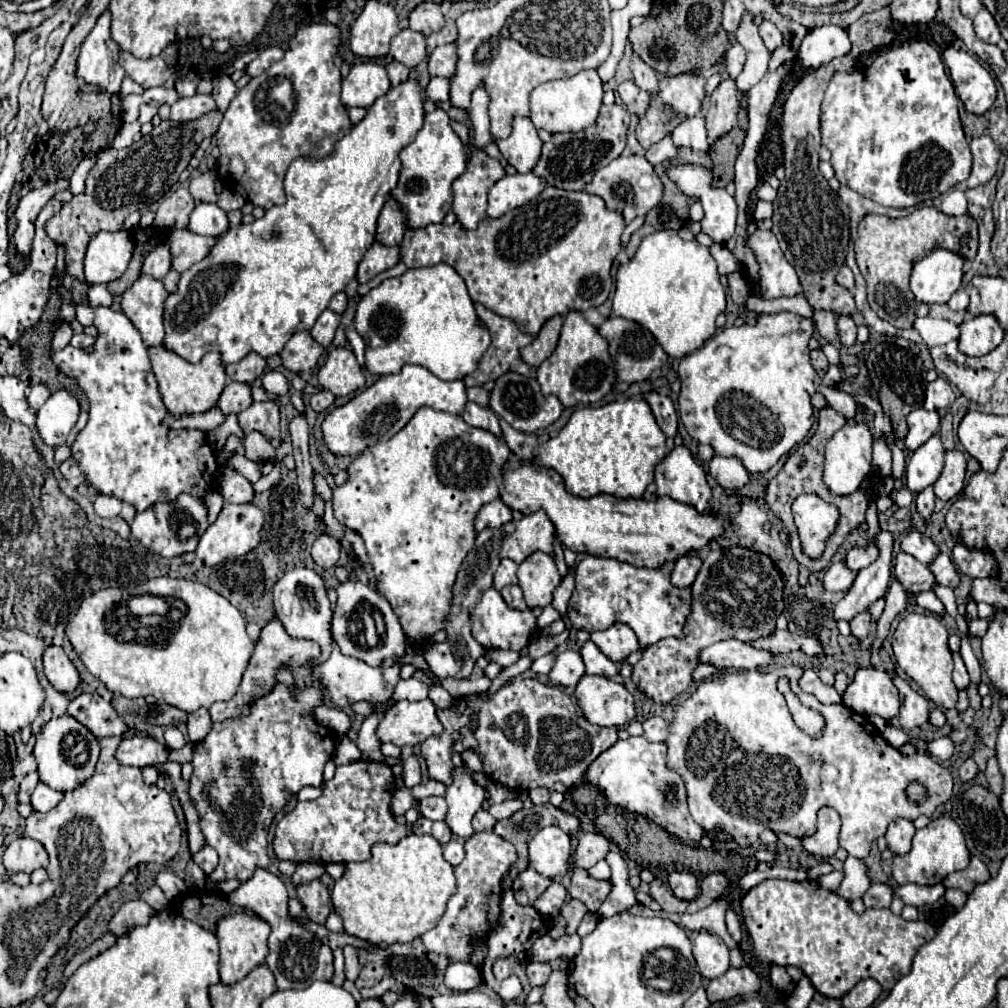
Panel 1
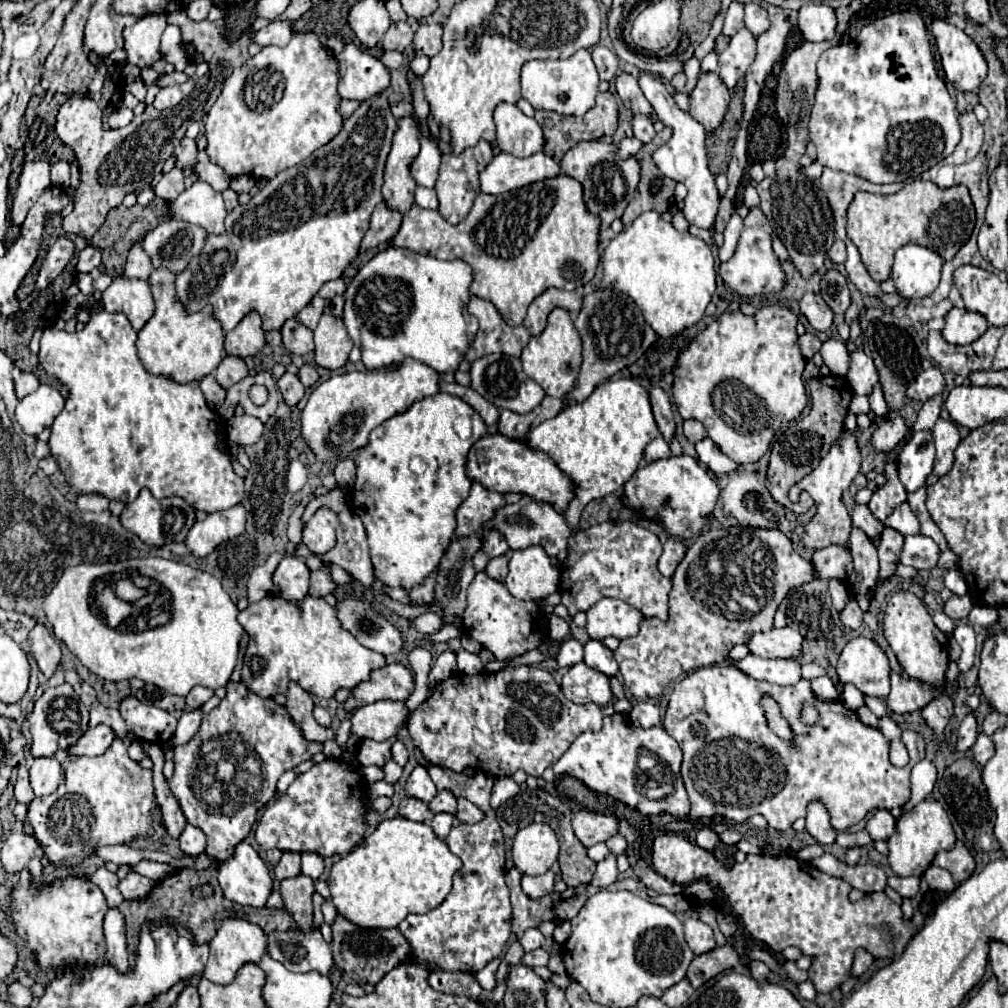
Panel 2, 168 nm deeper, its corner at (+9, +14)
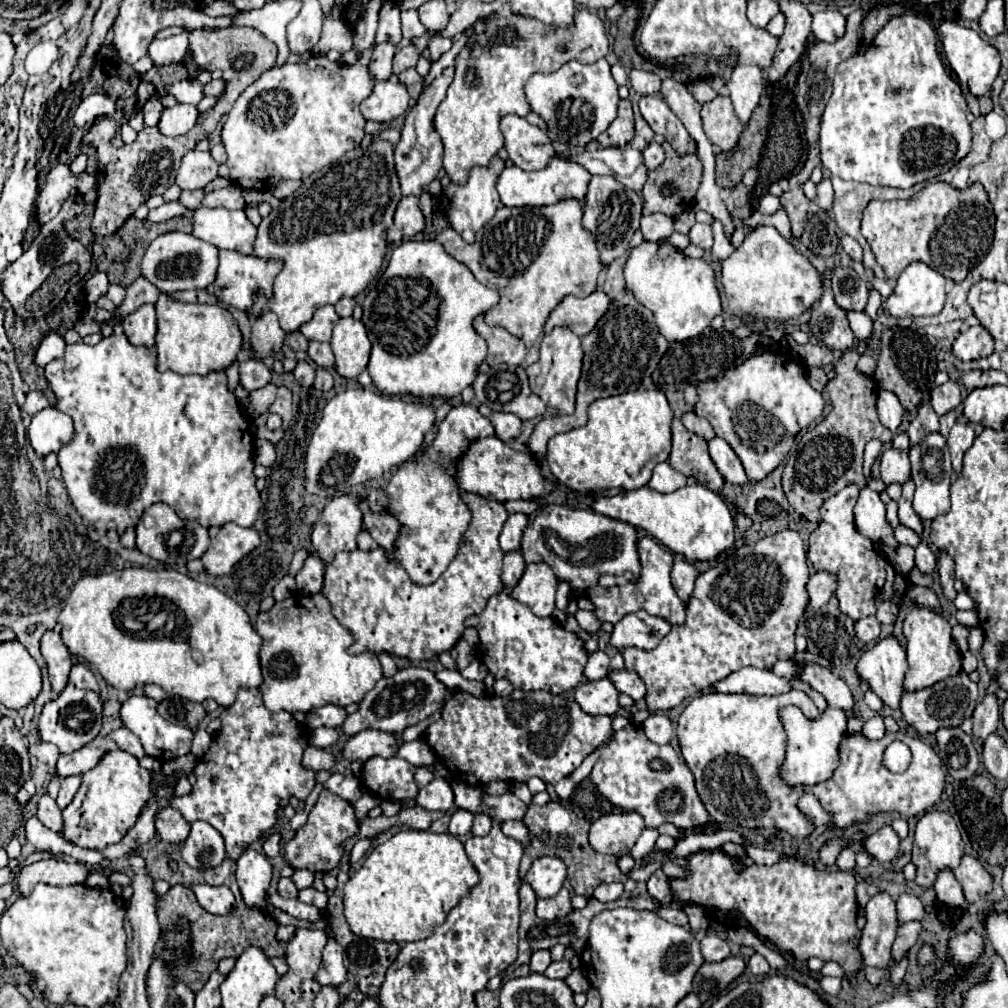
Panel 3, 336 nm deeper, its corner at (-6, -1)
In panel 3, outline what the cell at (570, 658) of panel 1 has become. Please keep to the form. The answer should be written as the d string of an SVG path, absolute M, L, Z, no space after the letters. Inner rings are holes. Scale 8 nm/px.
M596 650L594 654L588 656L588 662L586 662L586 668L584 668L584 676L588 680L600 680L600 678L606 678L610 666L608 666L610 658L602 652L602 650Z

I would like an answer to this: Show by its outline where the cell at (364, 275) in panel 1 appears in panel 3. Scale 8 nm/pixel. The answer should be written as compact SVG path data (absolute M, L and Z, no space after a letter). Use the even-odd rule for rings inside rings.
M406 196L400 200L394 216L394 224L388 230L388 244L412 240L424 230L424 216L418 206L416 196Z

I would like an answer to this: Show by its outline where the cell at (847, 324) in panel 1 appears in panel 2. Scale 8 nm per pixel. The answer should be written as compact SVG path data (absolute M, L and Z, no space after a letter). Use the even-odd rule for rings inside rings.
M827 269L821 275L819 287L821 287L821 297L833 309L833 313L839 313L839 315L845 313L845 309L851 303L847 277L841 271L837 271L837 269Z

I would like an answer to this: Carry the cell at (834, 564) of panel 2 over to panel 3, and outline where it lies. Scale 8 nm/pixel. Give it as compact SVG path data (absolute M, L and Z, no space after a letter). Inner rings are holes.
M816 572L808 582L808 594L810 594L810 608L816 610L824 606L834 594L836 594L836 574L830 572Z

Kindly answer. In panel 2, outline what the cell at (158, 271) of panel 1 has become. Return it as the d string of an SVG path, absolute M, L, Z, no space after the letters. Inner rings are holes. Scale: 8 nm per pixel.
M135 243L135 245L131 247L131 251L129 251L123 277L147 281L149 275L151 275L151 271L153 271L153 267L149 265L149 257L145 257L145 253L141 253L141 245Z

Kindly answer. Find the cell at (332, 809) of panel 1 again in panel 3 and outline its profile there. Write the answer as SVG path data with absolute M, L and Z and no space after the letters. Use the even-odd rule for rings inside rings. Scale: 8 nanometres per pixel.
M324 788L320 792L306 824L294 832L294 838L288 840L288 844L284 844L282 856L294 870L306 868L310 872L330 872L344 858L342 844L348 838L356 836L356 832L358 832L358 818L354 814L352 804L348 800L340 798L338 794Z

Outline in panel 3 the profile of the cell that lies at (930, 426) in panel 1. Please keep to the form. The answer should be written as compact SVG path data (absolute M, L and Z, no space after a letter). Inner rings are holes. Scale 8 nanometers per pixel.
M888 446L888 448L882 452L880 474L882 474L884 484L894 484L894 482L904 484L904 482L910 478L908 450L898 450L898 448Z

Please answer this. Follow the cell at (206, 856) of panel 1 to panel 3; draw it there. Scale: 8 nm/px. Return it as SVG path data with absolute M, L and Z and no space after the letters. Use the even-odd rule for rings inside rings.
M192 822L192 830L188 840L182 846L182 858L198 870L214 868L224 858L224 840L222 836L206 822Z

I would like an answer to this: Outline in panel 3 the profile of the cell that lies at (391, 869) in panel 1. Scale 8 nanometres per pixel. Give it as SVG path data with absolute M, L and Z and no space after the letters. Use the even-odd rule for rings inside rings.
M400 830L390 840L378 844L366 856L362 868L350 876L344 886L344 916L350 930L358 936L382 942L414 942L426 938L434 926L442 924L448 912L462 900L462 896L478 882L478 872L468 860L462 842L452 834L434 834L420 830Z

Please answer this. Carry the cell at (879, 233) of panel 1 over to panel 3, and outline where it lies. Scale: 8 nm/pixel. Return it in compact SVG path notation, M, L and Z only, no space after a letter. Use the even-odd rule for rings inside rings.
M930 182L910 200L872 200L864 210L862 236L888 280L896 280L910 262L920 260L926 264L942 264L946 278L962 282L992 246L994 212L980 184L956 190L946 182ZM930 248L938 248L938 258Z

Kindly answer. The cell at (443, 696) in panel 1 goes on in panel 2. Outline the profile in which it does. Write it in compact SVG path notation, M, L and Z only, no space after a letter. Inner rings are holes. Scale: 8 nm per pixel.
M389 663L375 669L367 681L355 685L343 703L345 711L353 711L361 705L369 705L381 699L407 701L413 693L413 673L401 663Z

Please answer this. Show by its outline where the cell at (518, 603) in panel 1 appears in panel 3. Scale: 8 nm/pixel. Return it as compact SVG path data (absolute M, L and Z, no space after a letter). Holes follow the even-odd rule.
M508 552L504 554L504 568L502 568L502 582L504 582L504 588L510 590L518 584L518 580L522 578L524 574L524 568L526 568L526 562L522 558L522 552Z

